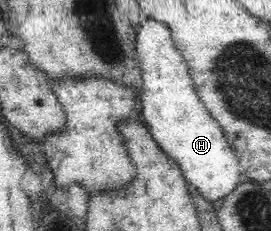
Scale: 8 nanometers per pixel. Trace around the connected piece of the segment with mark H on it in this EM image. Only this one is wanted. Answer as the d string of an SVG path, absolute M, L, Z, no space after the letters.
M141 16L136 33L136 57L141 69L140 101L147 129L153 139L182 171L189 188L208 204L228 198L245 179L220 126L197 98L192 78L181 55L175 50L169 29L163 23Z

